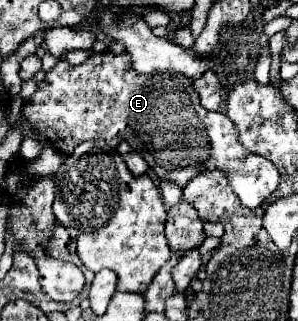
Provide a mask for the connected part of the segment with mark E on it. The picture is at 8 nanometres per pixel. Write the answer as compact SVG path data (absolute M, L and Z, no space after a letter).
M93 53L77 67L59 61L27 99L23 115L63 153L73 153L83 141L103 139L113 149L121 141L127 141L159 179L177 183L181 189L201 171L227 169L233 177L241 177L243 173L253 177L255 173L255 209L279 183L275 165L269 159L253 155L239 143L239 133L227 115L201 107L189 77L175 71L141 75L133 69L127 53L103 53L103 57L101 53Z

